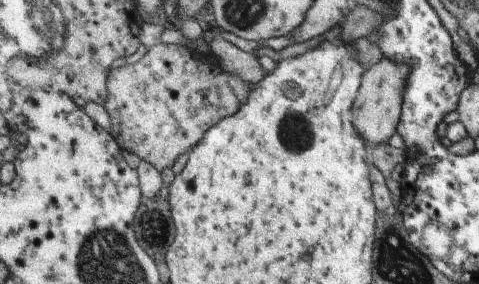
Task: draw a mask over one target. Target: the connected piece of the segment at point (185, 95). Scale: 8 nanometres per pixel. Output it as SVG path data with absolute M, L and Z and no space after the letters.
M156 42L147 49L144 56L134 64L124 65L108 73L108 99L104 109L110 115L110 135L116 143L126 151L138 155L141 161L148 161L162 171L171 169L174 161L200 143L204 134L214 127L220 119L228 117L242 103L248 101L248 93L252 87L244 83L238 75L230 75L222 71L214 62L213 55L201 54L193 49L186 49L181 44L166 44Z

